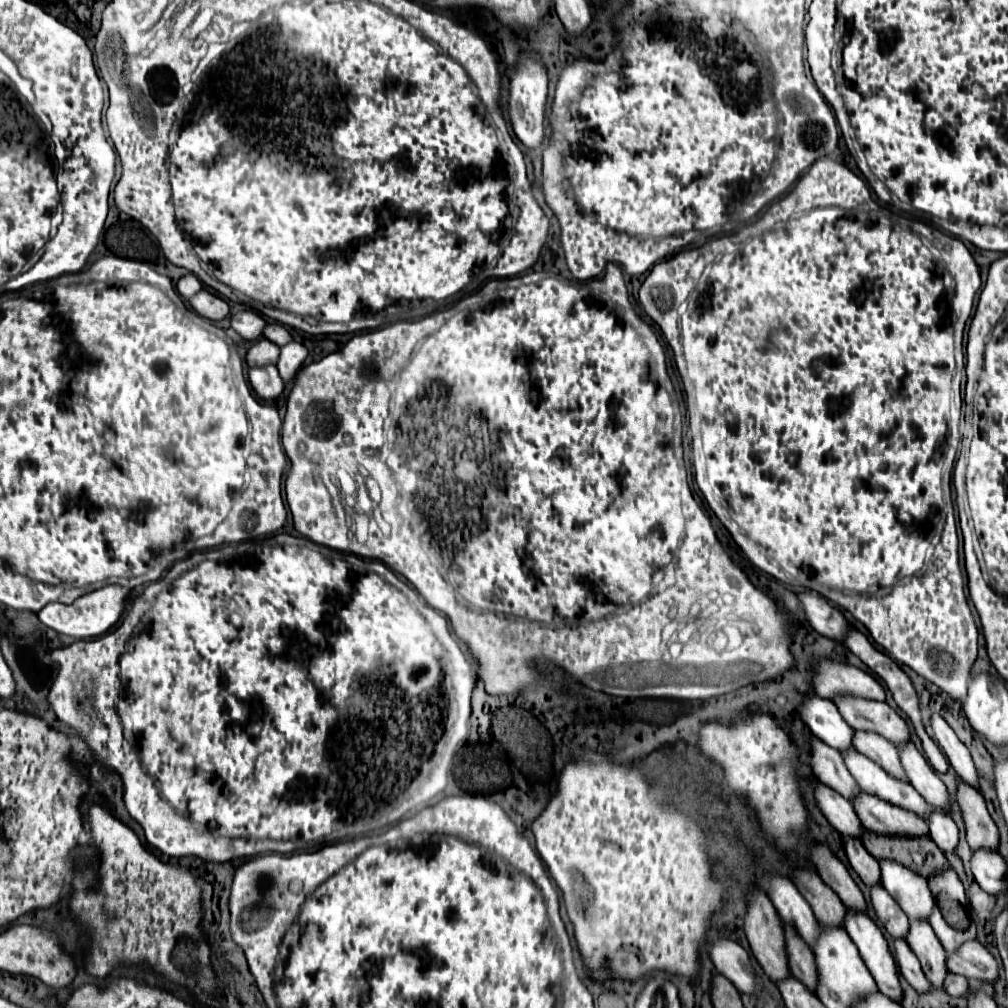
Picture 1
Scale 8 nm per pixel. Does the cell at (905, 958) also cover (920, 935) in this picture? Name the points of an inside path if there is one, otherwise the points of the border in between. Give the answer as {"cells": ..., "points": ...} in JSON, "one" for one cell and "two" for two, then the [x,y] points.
{"cells":"two","points":[[906,940],[913,953],[919,958],[923,973],[931,982],[932,988]]}

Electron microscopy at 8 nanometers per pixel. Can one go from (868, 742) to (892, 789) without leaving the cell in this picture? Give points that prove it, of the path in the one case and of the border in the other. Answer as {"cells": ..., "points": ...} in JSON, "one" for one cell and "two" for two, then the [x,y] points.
{"cells":"two","points":[[854,748],[857,748],[859,753],[866,754],[871,761],[876,762],[888,774],[892,774],[894,778],[909,782]]}

